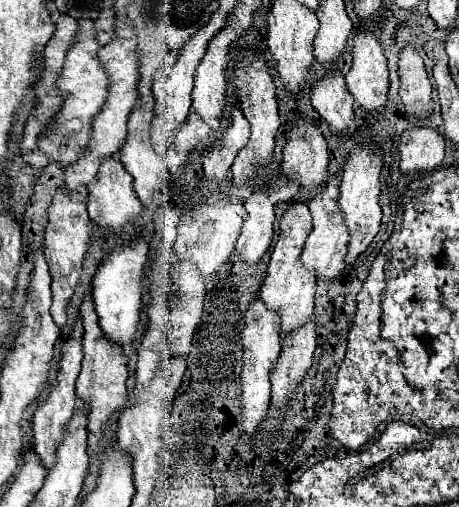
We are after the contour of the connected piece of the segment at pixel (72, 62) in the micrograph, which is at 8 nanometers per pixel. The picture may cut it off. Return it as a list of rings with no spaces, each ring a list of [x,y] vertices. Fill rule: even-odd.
[[[81,19],[79,37],[75,37],[75,45],[71,45],[71,49],[67,51],[63,77],[59,79],[59,89],[67,93],[67,101],[63,103],[63,109],[59,111],[59,117],[55,117],[51,129],[39,139],[39,149],[45,155],[49,155],[53,161],[59,161],[61,165],[75,163],[81,157],[83,149],[87,149],[91,139],[91,123],[109,97],[109,77],[101,67],[101,59],[99,59],[101,47],[103,45],[95,41],[93,21]]]

